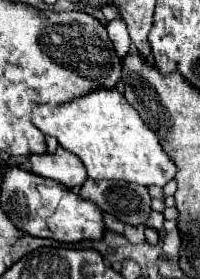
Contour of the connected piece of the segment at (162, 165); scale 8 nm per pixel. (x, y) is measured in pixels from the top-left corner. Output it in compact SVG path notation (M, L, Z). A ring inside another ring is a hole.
M95 89L59 107L35 105L31 121L45 135L53 135L63 149L75 153L93 179L127 179L163 187L175 177L177 167L163 153L157 135L143 125L139 113L115 89Z

